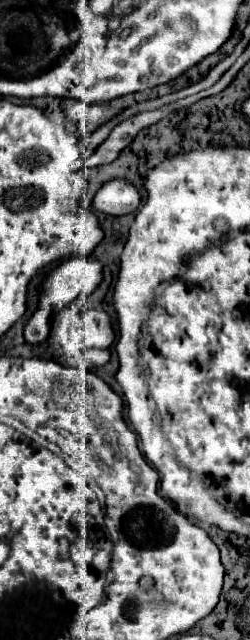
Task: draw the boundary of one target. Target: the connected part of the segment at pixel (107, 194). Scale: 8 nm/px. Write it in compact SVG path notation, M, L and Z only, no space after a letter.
M113 179L107 181L93 197L93 209L105 213L105 215L127 215L133 213L139 207L141 195L137 189L125 181L125 179Z

